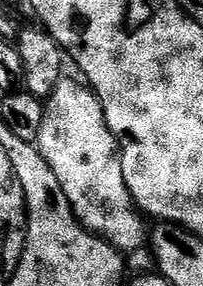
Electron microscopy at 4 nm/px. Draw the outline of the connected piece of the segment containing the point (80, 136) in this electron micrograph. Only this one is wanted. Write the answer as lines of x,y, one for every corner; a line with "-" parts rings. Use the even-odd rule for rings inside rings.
62,81
56,92
52,92
52,96
45,99
44,124
40,126
40,136
36,143
38,151
42,153
44,160
48,160
48,168
56,172
56,180
60,180
60,188
64,188
64,196
68,196
68,204
74,209
74,215
78,217
83,228
103,238
119,252
129,252
146,246
148,226
146,230
142,223
143,215
135,206
134,197
128,192
118,137
114,135
112,128
108,128
108,120
104,116
104,108
98,95
89,85
78,82

